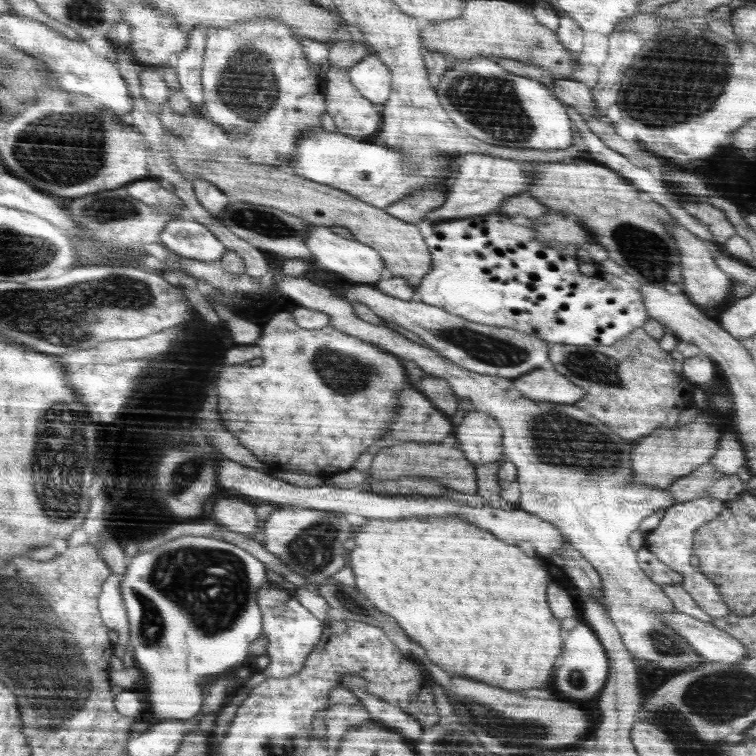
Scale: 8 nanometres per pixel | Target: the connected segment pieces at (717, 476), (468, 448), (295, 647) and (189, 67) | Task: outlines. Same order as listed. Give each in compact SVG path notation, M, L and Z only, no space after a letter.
M710 462L694 469L694 472L685 477L677 478L668 486L678 504L706 497L722 502L731 501L746 492L746 489L746 484L737 474L726 475Z
M476 408L466 412L462 423L454 431L451 442L464 453L468 462L474 462L476 465L501 461L504 456L504 431L501 425L492 414L486 414L485 411L476 410Z
M270 581L259 592L259 604L263 612L266 635L266 655L270 665L262 670L266 679L280 679L299 674L305 668L305 662L324 637L323 623L316 615L298 602L296 595L288 588Z
M192 27L190 30L189 45L184 52L177 57L174 69L177 72L181 90L184 96L190 100L195 110L204 113L204 95L202 95L202 83L200 71L204 60L204 48L206 48L207 36L200 32L200 28Z

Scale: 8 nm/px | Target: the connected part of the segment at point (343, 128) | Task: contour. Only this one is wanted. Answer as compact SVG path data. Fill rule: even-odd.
M329 66L325 83L330 98L328 116L334 120L337 132L362 139L362 136L370 136L380 128L384 119L378 114L375 104L368 102L353 85L348 73Z

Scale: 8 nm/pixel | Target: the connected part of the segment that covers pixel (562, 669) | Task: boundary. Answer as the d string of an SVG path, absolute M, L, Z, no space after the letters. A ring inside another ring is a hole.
M579 620L574 629L568 631L564 638L565 650L562 652L555 679L556 691L560 697L572 703L580 704L592 700L592 696L596 696L604 688L604 682L607 682L606 676L609 676L609 671L606 654L608 652L604 652L604 644L600 644L601 640L598 640L591 626L583 620Z

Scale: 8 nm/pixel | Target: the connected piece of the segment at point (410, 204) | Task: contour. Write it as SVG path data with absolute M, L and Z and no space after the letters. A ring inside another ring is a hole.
M421 191L412 197L404 198L394 205L388 206L384 210L394 215L394 218L417 226L429 218L429 214L434 210L445 205L446 196L444 194L446 194L444 191Z

